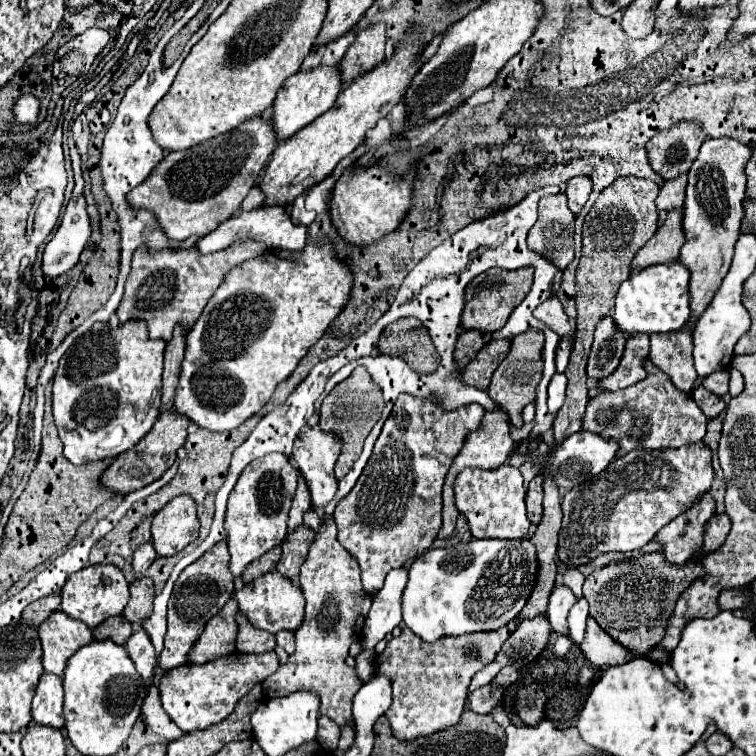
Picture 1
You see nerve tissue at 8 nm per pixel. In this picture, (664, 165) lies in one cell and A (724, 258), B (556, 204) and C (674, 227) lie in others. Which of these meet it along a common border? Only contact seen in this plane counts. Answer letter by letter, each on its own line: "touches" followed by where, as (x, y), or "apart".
A: touches (697, 155)
B: apart
C: apart

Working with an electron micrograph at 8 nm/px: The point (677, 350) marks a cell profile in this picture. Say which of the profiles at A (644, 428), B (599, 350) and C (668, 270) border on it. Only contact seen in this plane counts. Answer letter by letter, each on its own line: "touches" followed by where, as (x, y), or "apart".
A: touches (669, 378)
B: apart
C: touches (669, 332)

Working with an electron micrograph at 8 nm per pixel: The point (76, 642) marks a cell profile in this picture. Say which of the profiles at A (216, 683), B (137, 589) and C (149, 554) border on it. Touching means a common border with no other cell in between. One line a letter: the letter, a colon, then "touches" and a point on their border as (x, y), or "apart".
A: apart
B: apart
C: apart

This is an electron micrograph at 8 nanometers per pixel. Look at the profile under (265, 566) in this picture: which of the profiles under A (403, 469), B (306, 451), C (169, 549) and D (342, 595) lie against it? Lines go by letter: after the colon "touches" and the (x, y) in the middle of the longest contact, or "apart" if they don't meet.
A: apart
B: apart
C: apart
D: apart

